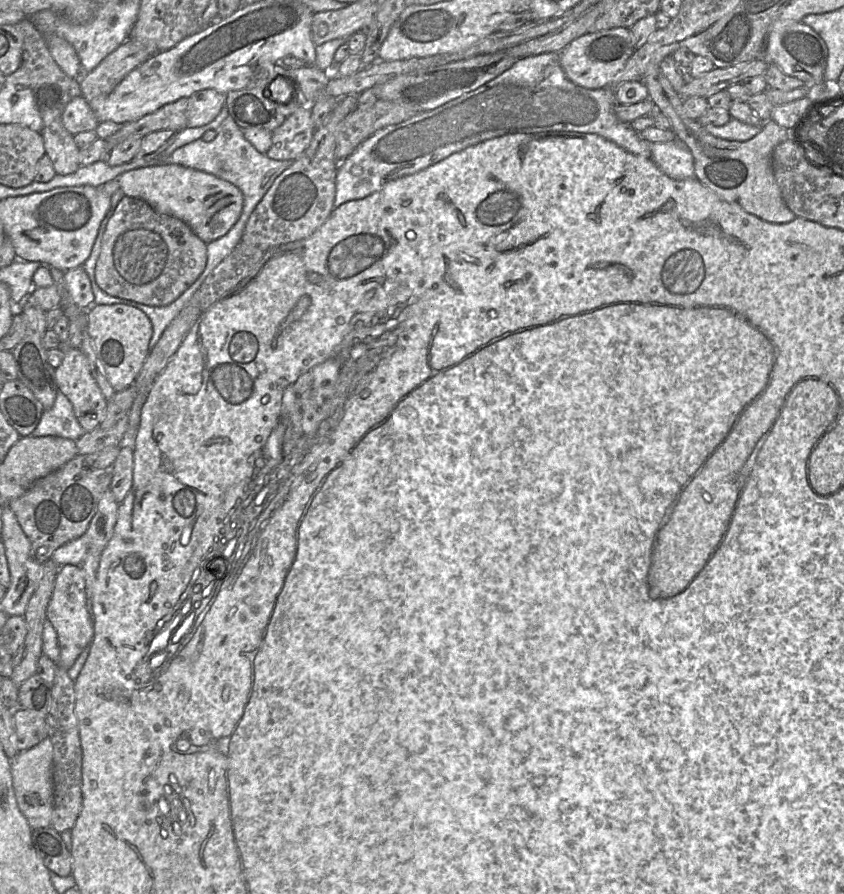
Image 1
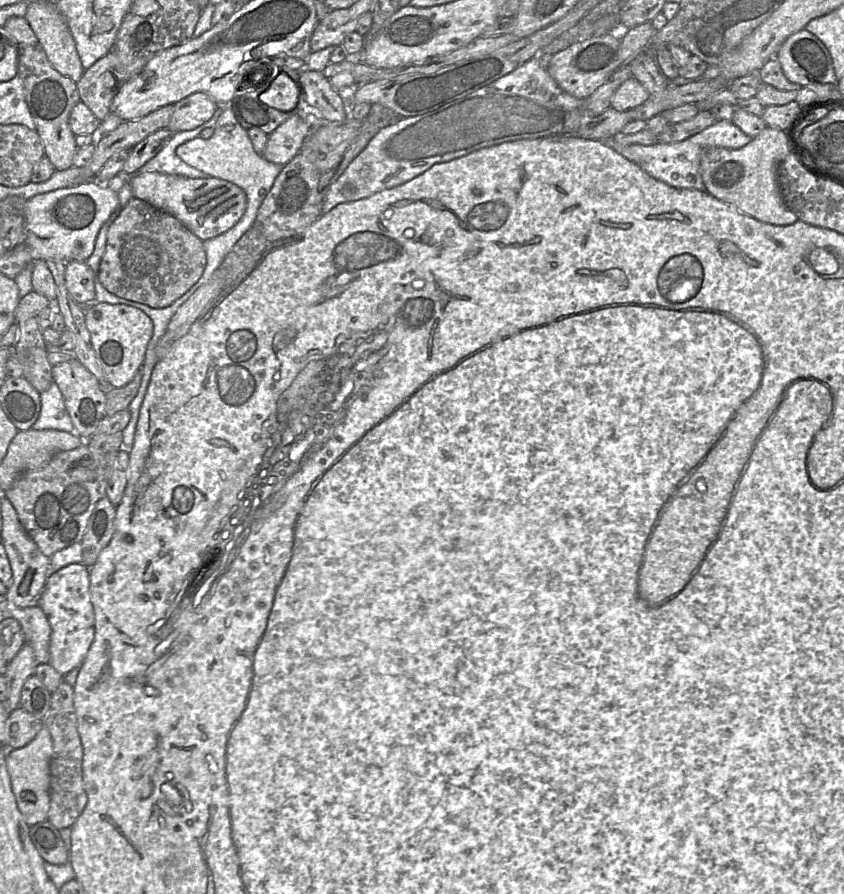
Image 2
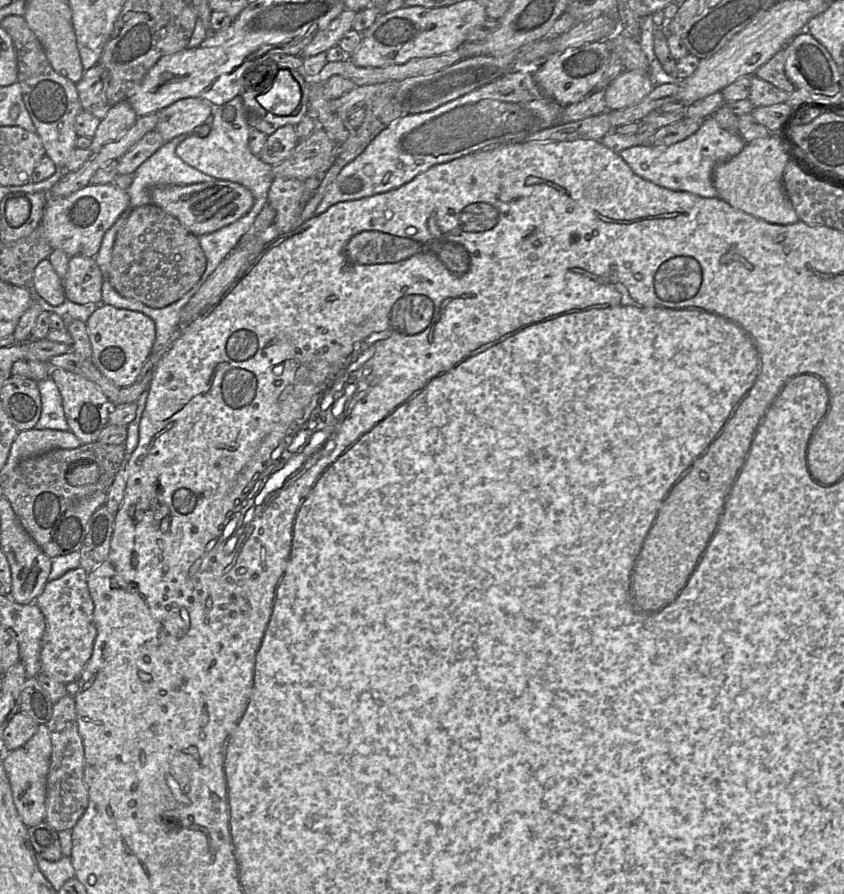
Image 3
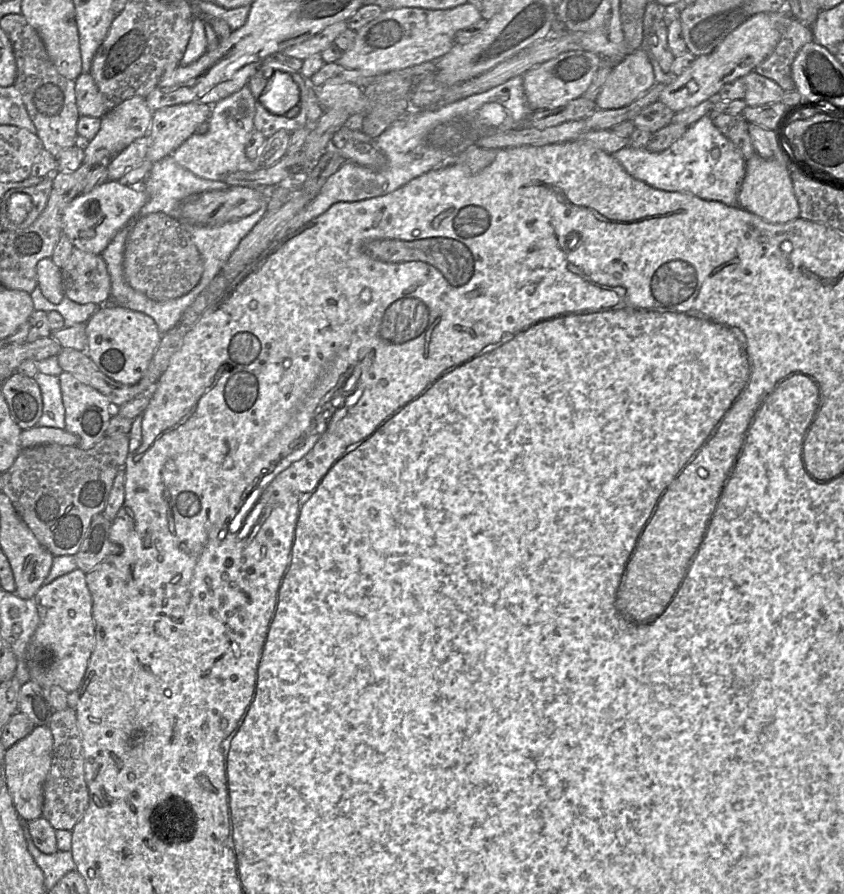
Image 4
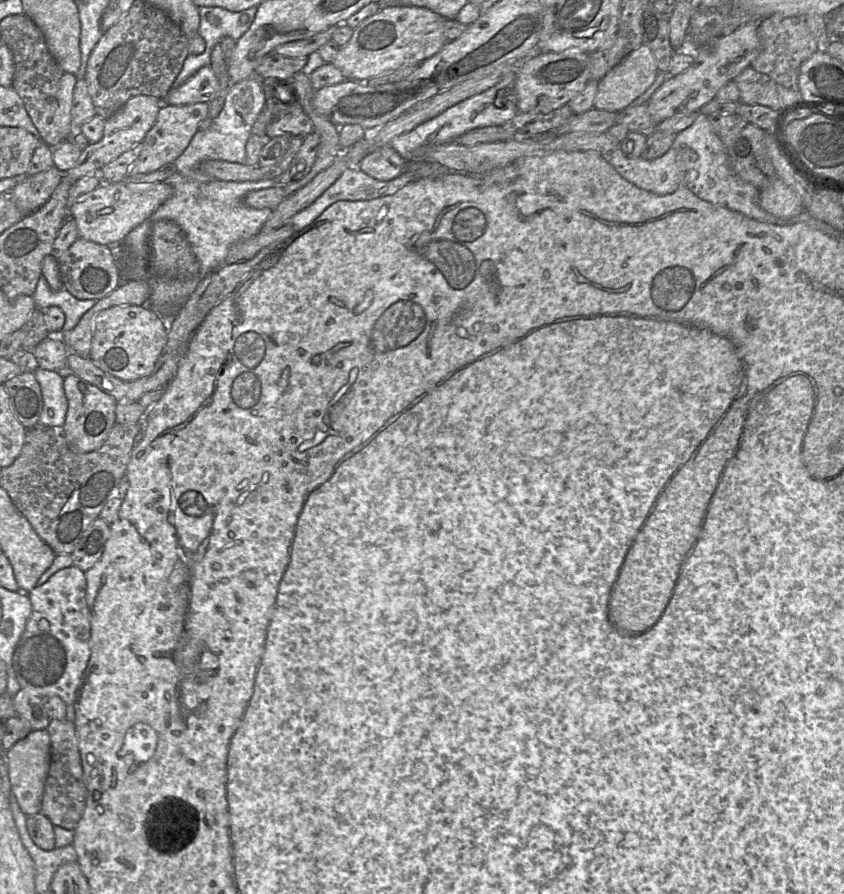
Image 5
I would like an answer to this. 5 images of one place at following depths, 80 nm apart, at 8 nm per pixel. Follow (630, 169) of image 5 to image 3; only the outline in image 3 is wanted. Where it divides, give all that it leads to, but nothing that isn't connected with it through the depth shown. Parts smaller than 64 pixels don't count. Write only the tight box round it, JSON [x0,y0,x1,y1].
[619,116,746,198]

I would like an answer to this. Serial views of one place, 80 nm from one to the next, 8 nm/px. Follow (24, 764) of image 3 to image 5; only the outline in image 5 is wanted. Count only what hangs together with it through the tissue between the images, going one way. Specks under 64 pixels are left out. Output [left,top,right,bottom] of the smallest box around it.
[6,729,51,815]

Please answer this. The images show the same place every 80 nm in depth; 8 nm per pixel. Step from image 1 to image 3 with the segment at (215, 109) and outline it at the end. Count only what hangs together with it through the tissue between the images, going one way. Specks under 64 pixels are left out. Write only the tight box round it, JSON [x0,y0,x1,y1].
[156,97,215,143]

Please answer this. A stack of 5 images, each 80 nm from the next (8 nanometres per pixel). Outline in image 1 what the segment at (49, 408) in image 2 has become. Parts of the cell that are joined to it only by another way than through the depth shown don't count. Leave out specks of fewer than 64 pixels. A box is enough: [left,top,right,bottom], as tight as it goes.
[31,390,84,440]

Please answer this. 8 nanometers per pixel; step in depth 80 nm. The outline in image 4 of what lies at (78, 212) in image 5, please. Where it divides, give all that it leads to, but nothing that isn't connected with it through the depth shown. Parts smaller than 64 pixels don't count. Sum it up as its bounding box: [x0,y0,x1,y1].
[62,180,148,254]

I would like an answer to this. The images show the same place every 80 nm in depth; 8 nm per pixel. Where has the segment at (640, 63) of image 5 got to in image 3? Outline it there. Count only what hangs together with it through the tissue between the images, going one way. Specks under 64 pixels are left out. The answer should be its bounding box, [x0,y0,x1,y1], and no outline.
[606,70,653,111]

